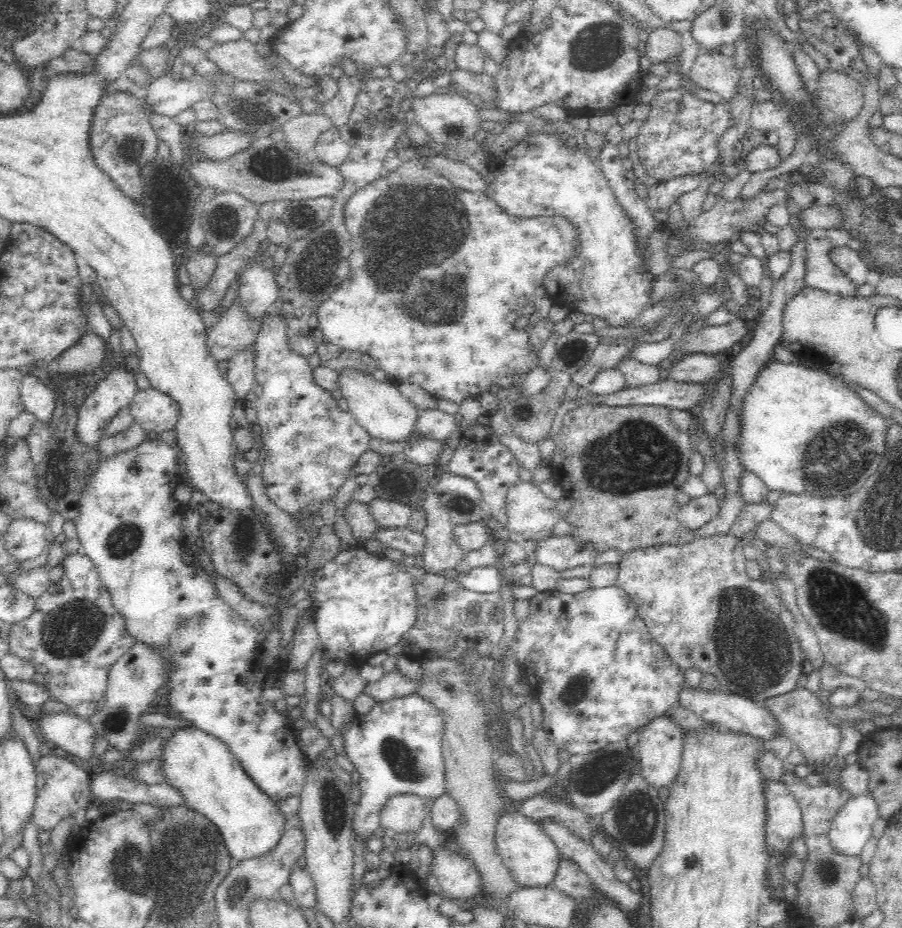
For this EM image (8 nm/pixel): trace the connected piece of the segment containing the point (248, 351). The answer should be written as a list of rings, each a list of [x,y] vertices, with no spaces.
[[[256,344],[238,349],[228,358],[228,372],[224,375],[234,389],[236,400],[245,402],[245,396],[251,391],[255,380],[255,363],[257,360]]]

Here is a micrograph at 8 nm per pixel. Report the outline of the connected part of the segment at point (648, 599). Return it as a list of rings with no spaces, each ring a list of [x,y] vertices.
[[[735,536],[694,537],[688,544],[658,544],[623,554],[615,585],[624,589],[646,621],[653,639],[664,647],[681,669],[710,671],[718,684],[730,692],[755,701],[790,692],[798,686],[805,653],[794,634],[794,619],[783,625],[780,620],[782,597],[772,582],[748,577],[746,546]]]

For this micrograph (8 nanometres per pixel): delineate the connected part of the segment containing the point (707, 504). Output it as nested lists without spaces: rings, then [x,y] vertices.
[[[714,494],[693,498],[677,512],[678,524],[686,530],[700,528],[720,512],[720,506],[720,498]]]

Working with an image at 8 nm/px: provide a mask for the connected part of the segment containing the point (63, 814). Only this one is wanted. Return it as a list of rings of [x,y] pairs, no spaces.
[[[53,750],[47,756],[40,758],[36,765],[37,782],[35,798],[35,808],[33,810],[33,820],[39,831],[40,844],[49,843],[51,831],[72,813],[79,809],[88,808],[94,803],[91,794],[92,775],[86,773],[82,762],[68,754]]]

